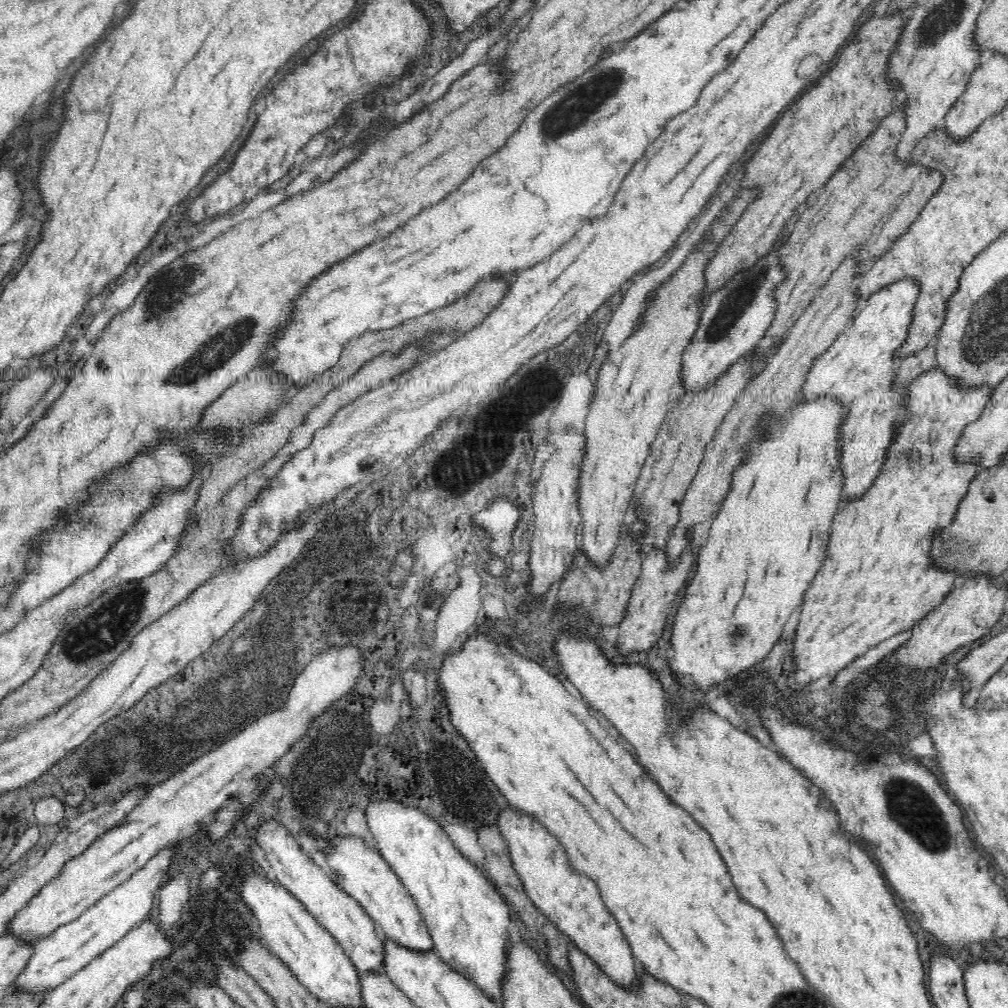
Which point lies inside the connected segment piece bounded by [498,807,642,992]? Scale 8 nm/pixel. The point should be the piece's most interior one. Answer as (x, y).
(570, 900)

